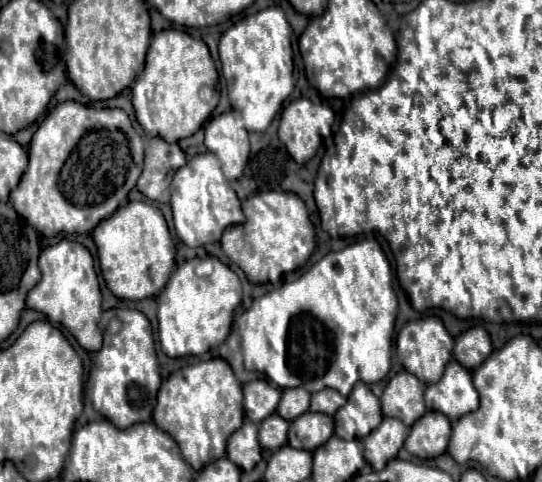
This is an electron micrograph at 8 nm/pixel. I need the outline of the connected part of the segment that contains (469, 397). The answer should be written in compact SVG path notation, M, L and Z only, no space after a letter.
M450 360L444 376L426 388L424 400L428 410L446 414L450 422L478 410L478 392L472 384L472 374L456 360Z

